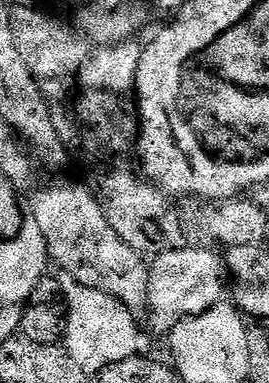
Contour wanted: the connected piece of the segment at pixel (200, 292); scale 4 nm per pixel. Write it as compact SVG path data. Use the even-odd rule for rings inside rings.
M182 248L177 251L162 252L151 260L148 268L148 307L150 312L152 311L152 323L158 330L164 331L163 333L171 332L172 328L179 325L183 319L208 311L225 298L226 263L216 254L215 250Z

